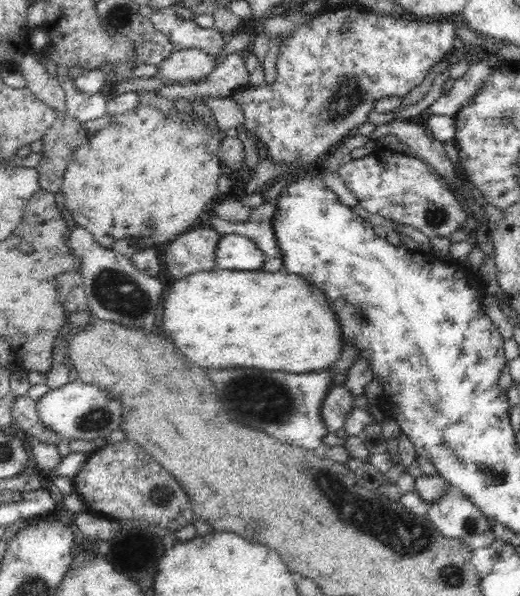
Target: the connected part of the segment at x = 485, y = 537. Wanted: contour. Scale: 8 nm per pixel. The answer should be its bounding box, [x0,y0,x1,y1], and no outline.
[426,488,495,550]

